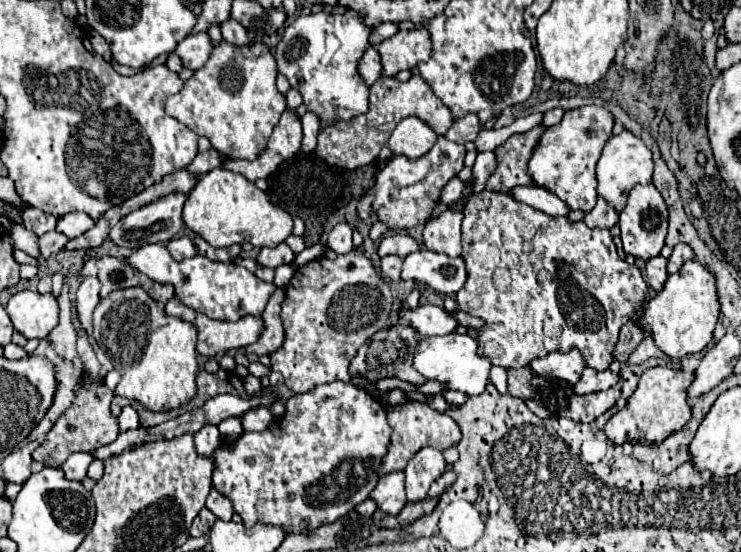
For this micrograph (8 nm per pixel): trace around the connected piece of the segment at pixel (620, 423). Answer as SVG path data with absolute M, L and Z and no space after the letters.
M652 367L644 371L626 407L616 415L612 415L610 421L604 425L608 439L614 443L626 443L626 441L662 443L672 433L684 429L692 419L692 407L688 403L688 387L692 381L694 381L694 373L686 373L682 369Z

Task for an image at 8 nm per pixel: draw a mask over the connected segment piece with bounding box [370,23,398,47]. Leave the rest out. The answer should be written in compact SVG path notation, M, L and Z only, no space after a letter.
M382 23L382 25L374 27L374 31L370 35L370 43L376 47L376 45L380 45L380 41L384 41L386 37L392 37L396 31L398 31L396 23Z

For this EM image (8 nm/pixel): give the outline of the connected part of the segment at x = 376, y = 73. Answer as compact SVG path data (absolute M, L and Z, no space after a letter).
M376 49L366 51L366 55L362 57L362 63L360 63L360 71L362 71L362 79L366 85L372 85L376 79L382 77L380 53Z

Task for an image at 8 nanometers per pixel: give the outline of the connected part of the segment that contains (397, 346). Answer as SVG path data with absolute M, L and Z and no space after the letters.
M398 323L392 329L382 329L378 333L374 333L358 349L358 355L350 363L350 375L362 375L368 381L378 381L378 379L386 379L386 377L398 377L398 379L408 381L412 385L424 385L428 379L424 375L420 375L412 365L416 347L418 347L418 333L416 333L416 329L412 325L404 327L402 323Z

